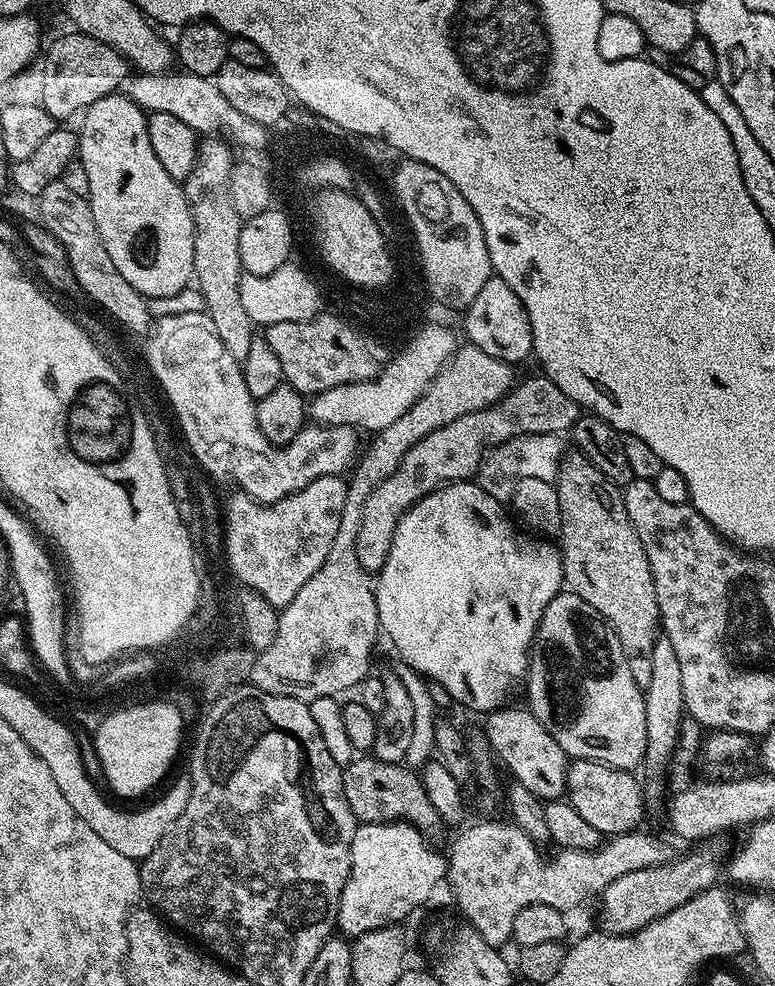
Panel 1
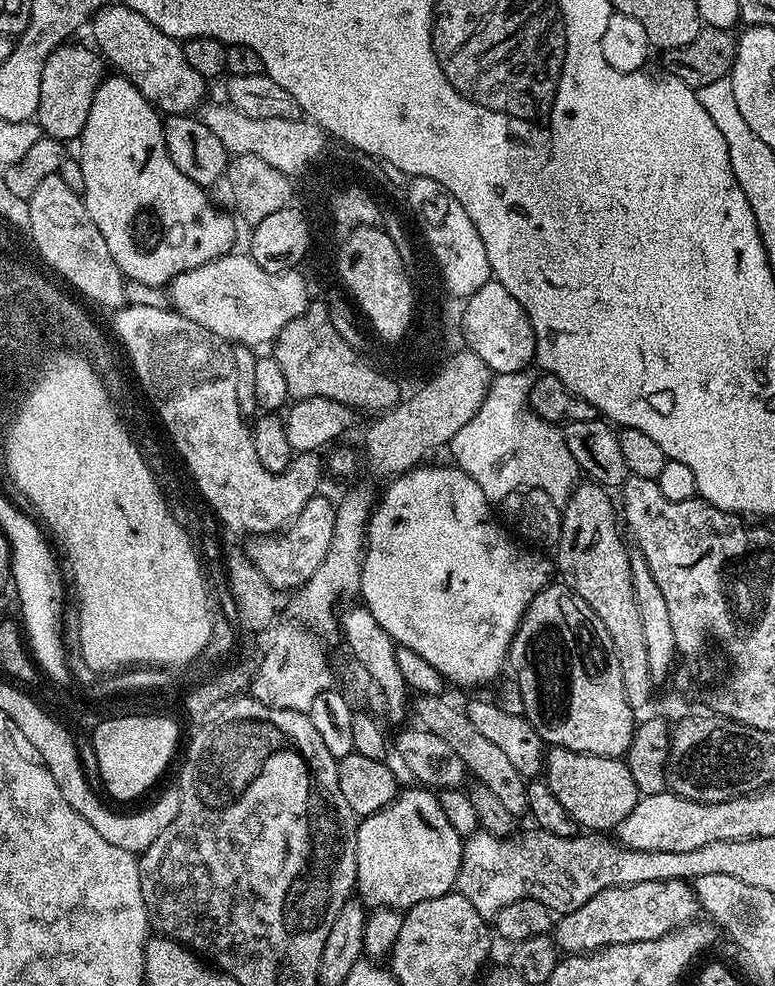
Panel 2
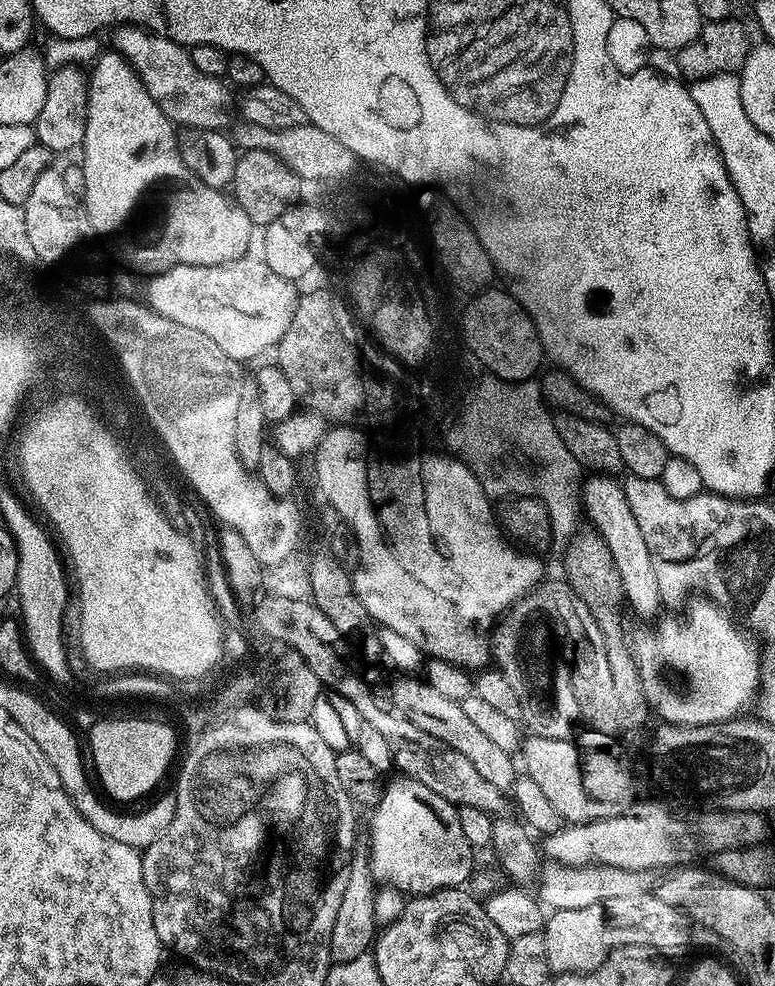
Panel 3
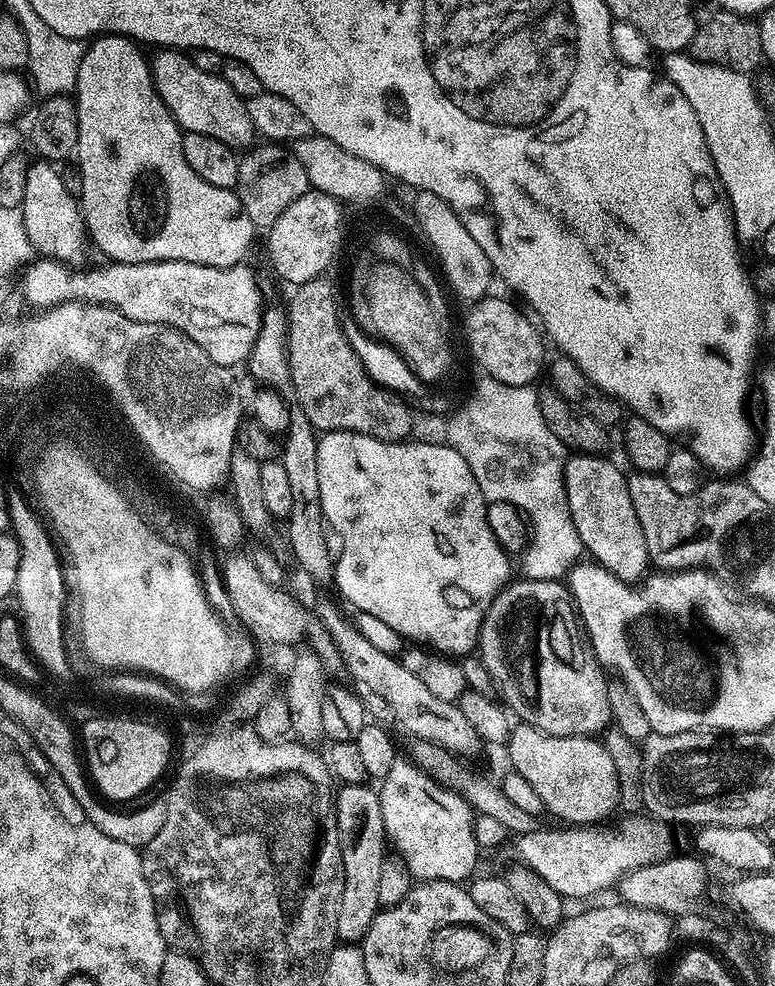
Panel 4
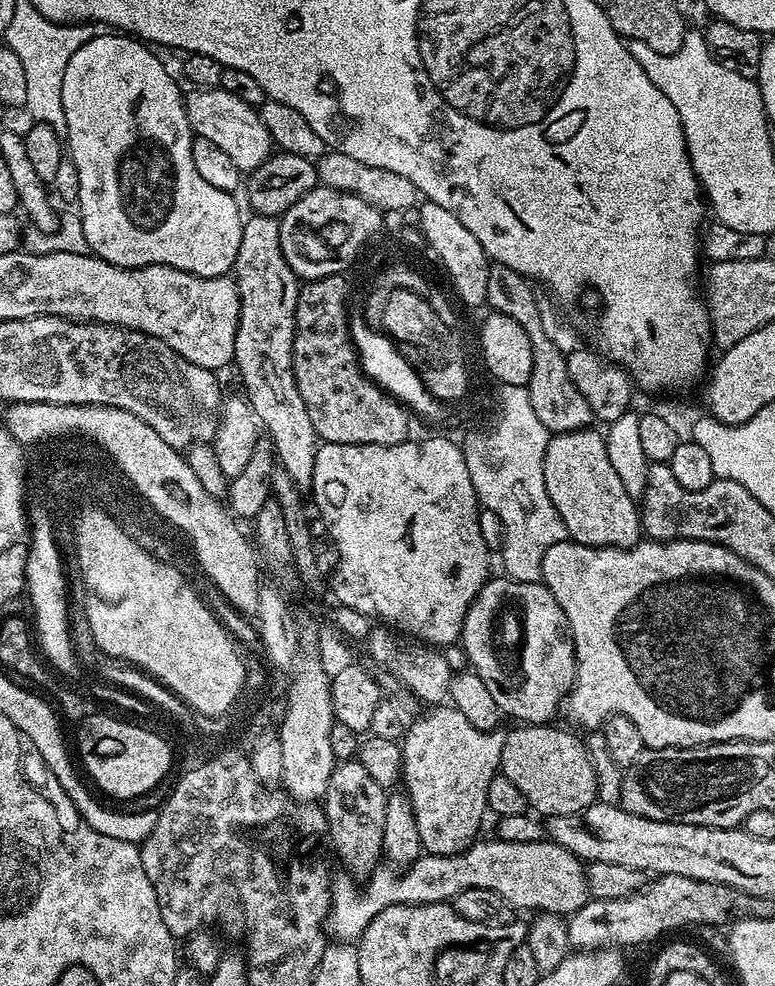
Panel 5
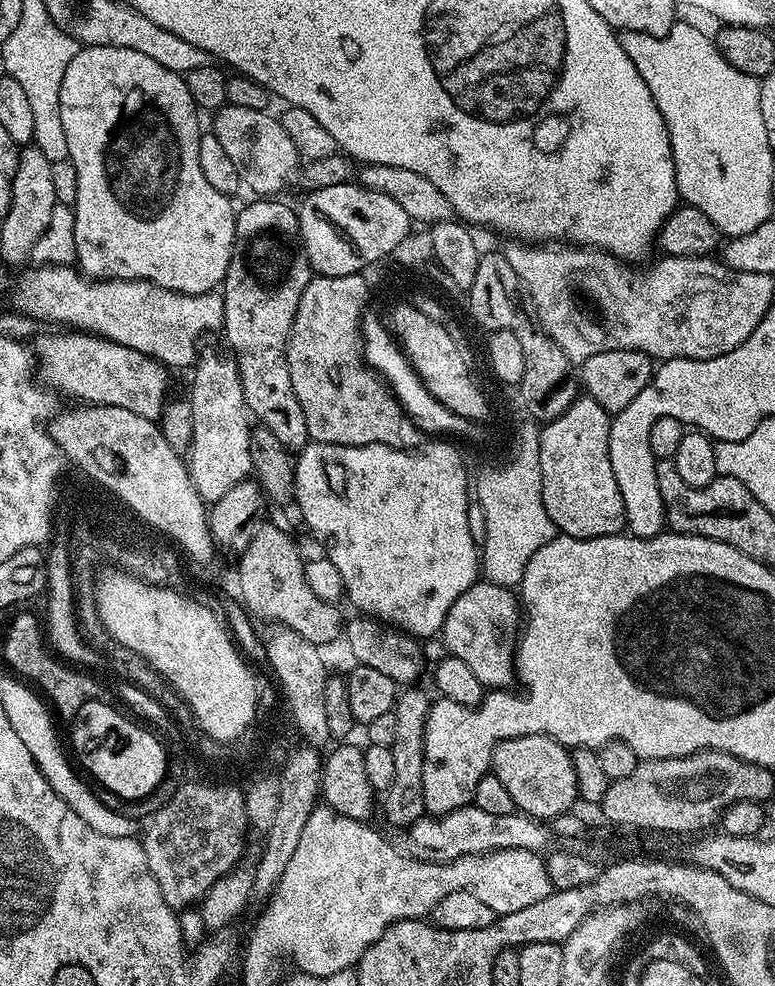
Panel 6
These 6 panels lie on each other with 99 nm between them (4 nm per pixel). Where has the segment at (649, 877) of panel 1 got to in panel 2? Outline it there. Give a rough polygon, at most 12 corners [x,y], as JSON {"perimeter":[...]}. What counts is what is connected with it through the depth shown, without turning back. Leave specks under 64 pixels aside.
{"perimeter":[[687,880],[607,888],[555,921],[564,954],[657,940],[698,916]]}

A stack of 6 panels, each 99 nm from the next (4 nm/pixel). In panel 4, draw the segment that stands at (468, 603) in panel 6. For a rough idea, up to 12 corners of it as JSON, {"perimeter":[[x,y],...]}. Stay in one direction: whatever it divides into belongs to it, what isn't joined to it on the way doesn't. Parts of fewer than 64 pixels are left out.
{"perimeter":[[519,579],[478,653],[517,721],[603,733],[609,685],[567,583]]}

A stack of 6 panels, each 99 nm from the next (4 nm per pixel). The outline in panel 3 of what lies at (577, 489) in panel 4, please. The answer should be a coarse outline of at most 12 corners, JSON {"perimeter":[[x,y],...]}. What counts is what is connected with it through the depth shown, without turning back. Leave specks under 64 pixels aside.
{"perimeter":[[583,481],[583,515],[604,540],[623,599],[662,608],[658,573],[623,483]]}

